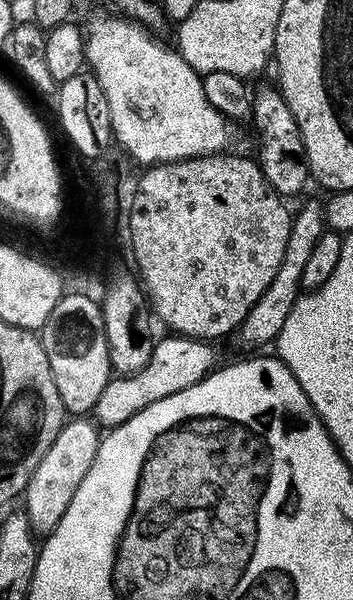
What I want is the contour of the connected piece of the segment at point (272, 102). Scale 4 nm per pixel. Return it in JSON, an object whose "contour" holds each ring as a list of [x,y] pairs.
{"contour":[[[266,87],[255,91],[250,109],[251,122],[260,135],[260,147],[256,153],[256,160],[266,177],[268,184],[283,198],[290,197],[304,191],[310,184],[311,171],[303,158],[303,147],[301,145],[300,130],[290,113],[288,103],[281,92],[272,87]]]}

